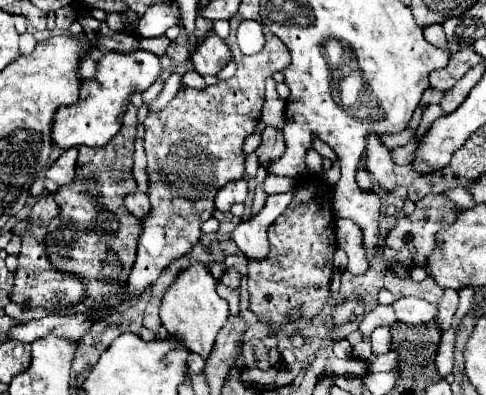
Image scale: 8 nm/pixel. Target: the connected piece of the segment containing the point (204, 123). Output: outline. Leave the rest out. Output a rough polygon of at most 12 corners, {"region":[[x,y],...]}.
{"region":[[262,25],[232,79],[148,113],[152,211],[114,311],[200,239],[214,195],[244,177],[264,81],[288,67]]}

